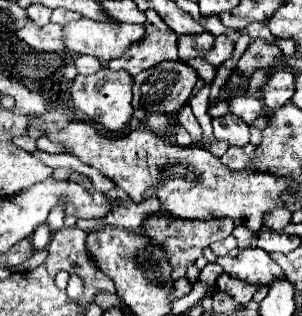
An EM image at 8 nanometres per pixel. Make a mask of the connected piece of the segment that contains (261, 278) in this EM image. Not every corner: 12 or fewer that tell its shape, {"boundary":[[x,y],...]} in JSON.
{"boundary":[[240,250],[218,266],[230,276],[262,288],[286,280],[268,252]]}

